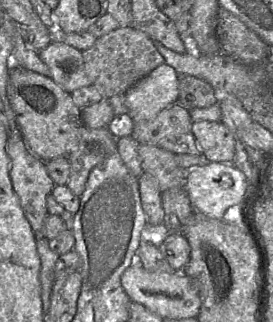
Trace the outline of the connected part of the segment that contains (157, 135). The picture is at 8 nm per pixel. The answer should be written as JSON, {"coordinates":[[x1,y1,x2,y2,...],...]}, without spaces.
{"coordinates":[[175,103,160,111,159,114,151,120,135,122,131,136,140,145,156,146,174,154,200,155,201,151,191,131,192,123,193,121,189,110]]}

